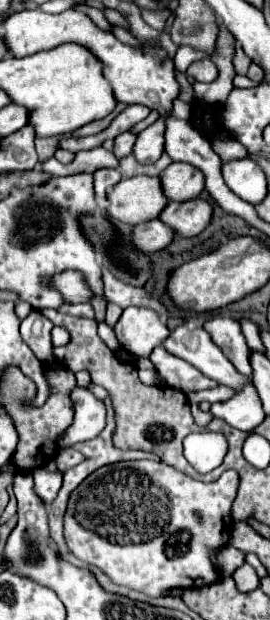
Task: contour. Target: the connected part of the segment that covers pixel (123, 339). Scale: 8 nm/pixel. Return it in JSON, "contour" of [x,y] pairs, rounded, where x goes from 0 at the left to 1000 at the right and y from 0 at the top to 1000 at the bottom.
{"contour":[[[467,495],[452,511],[437,515],[437,521],[422,524],[422,534],[430,534],[444,556],[504,576],[548,576],[563,569],[563,563],[600,556],[600,550],[622,544],[622,527],[593,518],[585,505],[563,498],[541,498],[541,495]]]}

